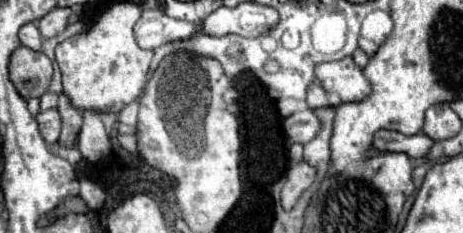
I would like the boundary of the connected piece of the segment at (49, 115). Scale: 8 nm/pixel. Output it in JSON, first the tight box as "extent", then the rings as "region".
{"extent":[37,110,61,144],"region":[[[45,110],[37,114],[37,122],[39,122],[39,132],[43,136],[43,140],[47,144],[55,144],[59,140],[59,132],[61,132],[61,116],[57,110]]]}

